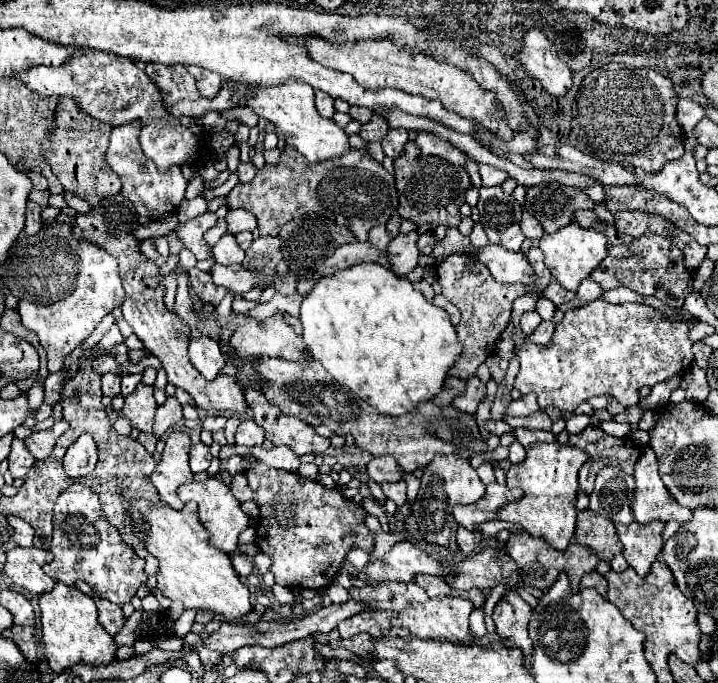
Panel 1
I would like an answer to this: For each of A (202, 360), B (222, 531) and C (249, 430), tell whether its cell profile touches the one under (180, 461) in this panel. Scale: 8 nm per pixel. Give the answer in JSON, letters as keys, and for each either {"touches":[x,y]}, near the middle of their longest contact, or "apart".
{"A":"apart","B":{"touches":[177,490]},"C":"apart"}

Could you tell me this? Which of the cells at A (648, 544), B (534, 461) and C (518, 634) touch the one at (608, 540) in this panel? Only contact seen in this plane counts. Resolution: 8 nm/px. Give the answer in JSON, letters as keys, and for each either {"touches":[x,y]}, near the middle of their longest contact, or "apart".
{"A":{"touches":[618,537]},"B":{"touches":[575,526]},"C":"apart"}

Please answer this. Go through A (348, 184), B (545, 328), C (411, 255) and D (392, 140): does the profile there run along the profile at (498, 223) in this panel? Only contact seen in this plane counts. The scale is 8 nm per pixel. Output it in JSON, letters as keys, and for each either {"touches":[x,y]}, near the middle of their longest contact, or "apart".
{"A":"apart","B":"apart","C":"apart","D":"apart"}

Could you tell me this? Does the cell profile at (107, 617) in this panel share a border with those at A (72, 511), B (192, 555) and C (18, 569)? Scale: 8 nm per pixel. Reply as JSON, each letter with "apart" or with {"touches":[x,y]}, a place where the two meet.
{"A":{"touches":[108,600]},"B":"apart","C":"apart"}

